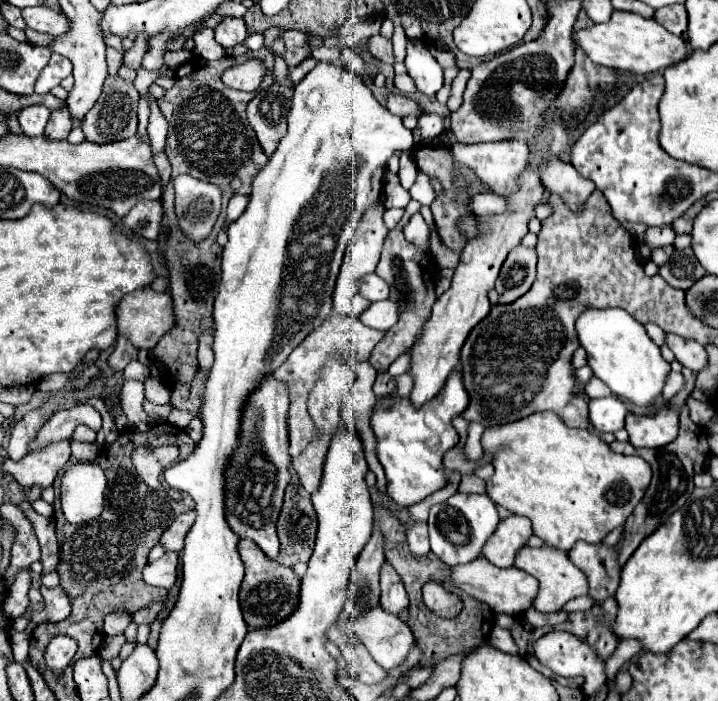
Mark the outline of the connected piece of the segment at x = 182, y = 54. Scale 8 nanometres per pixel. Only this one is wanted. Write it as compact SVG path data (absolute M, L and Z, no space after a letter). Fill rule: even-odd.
M180 49L178 51L166 51L164 54L165 63L170 69L176 70L183 62L186 63L192 56L191 51Z

